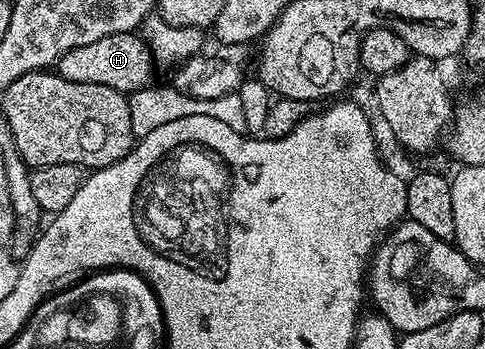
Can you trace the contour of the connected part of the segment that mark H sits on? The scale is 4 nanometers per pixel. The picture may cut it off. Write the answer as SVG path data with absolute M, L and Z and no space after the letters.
M128 32L111 34L109 37L102 37L101 41L92 41L89 45L71 50L57 62L56 71L64 80L79 84L110 85L129 95L153 82L154 66L156 61L143 36Z

